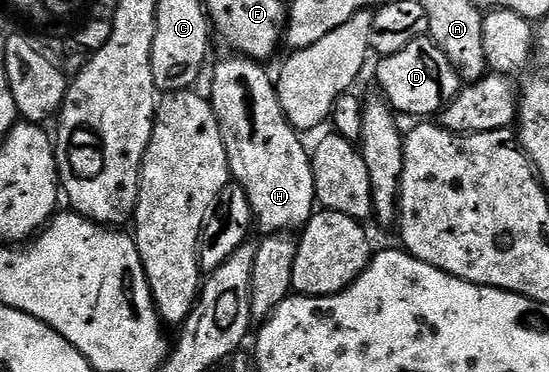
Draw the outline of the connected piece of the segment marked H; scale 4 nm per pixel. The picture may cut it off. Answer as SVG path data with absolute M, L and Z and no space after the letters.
M227 55L227 58L221 60L213 71L209 100L216 121L219 122L224 148L227 149L230 176L247 193L256 230L259 229L260 234L266 236L304 228L315 213L317 190L308 146L303 145L302 136L286 120L276 82L272 74L269 75L262 67L264 66L260 62L245 56Z

